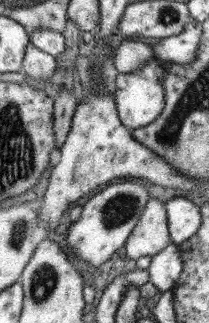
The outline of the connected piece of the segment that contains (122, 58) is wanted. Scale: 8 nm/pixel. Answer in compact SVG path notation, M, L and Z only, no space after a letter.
M128 40L119 44L113 57L113 64L119 73L131 73L155 58L155 50L151 44Z

